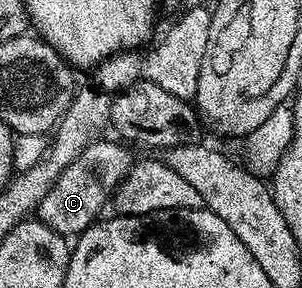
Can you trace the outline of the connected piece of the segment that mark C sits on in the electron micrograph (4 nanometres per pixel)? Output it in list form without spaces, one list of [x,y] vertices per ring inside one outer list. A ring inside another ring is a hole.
[[[97,138],[92,141],[86,150],[50,186],[46,198],[42,198],[38,209],[38,218],[43,224],[54,229],[60,236],[65,238],[79,237],[91,224],[101,219],[104,207],[109,207],[110,201],[115,197],[117,188],[126,178],[126,174],[132,169],[134,155],[127,148],[127,143],[116,140],[104,140]]]

